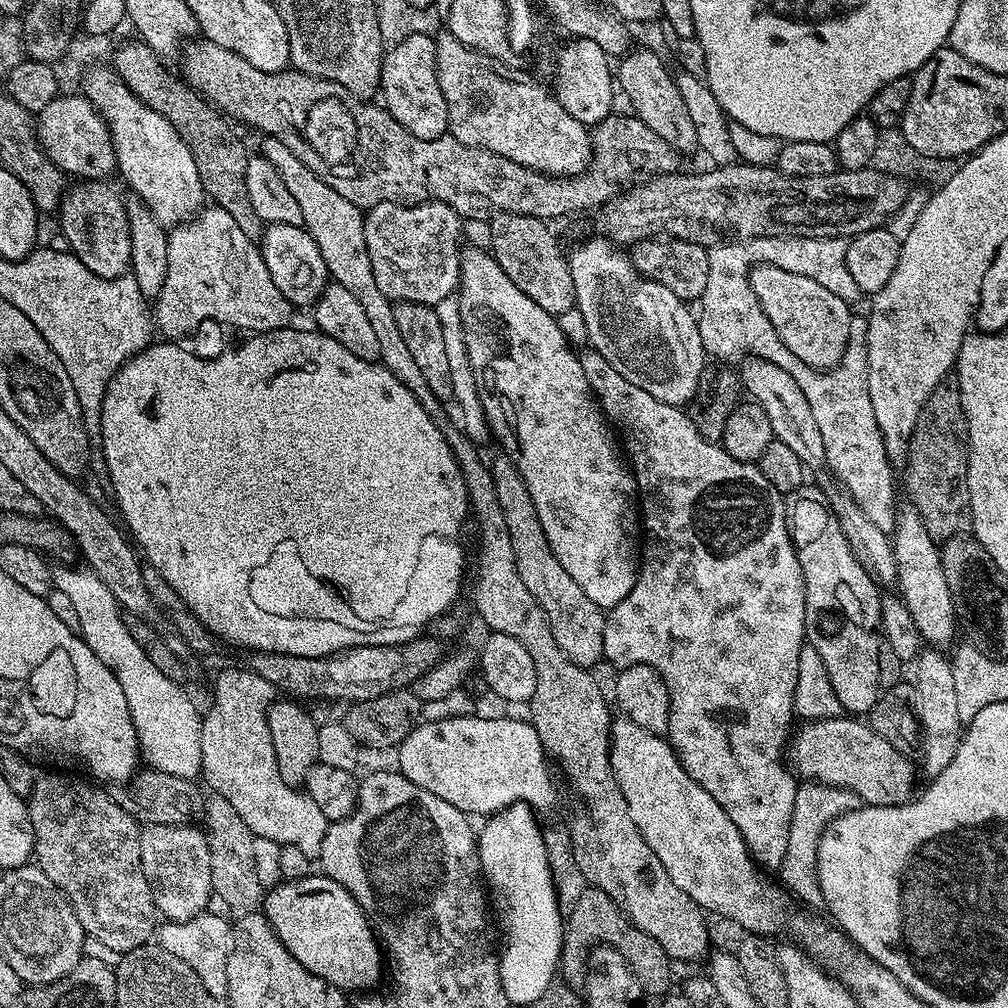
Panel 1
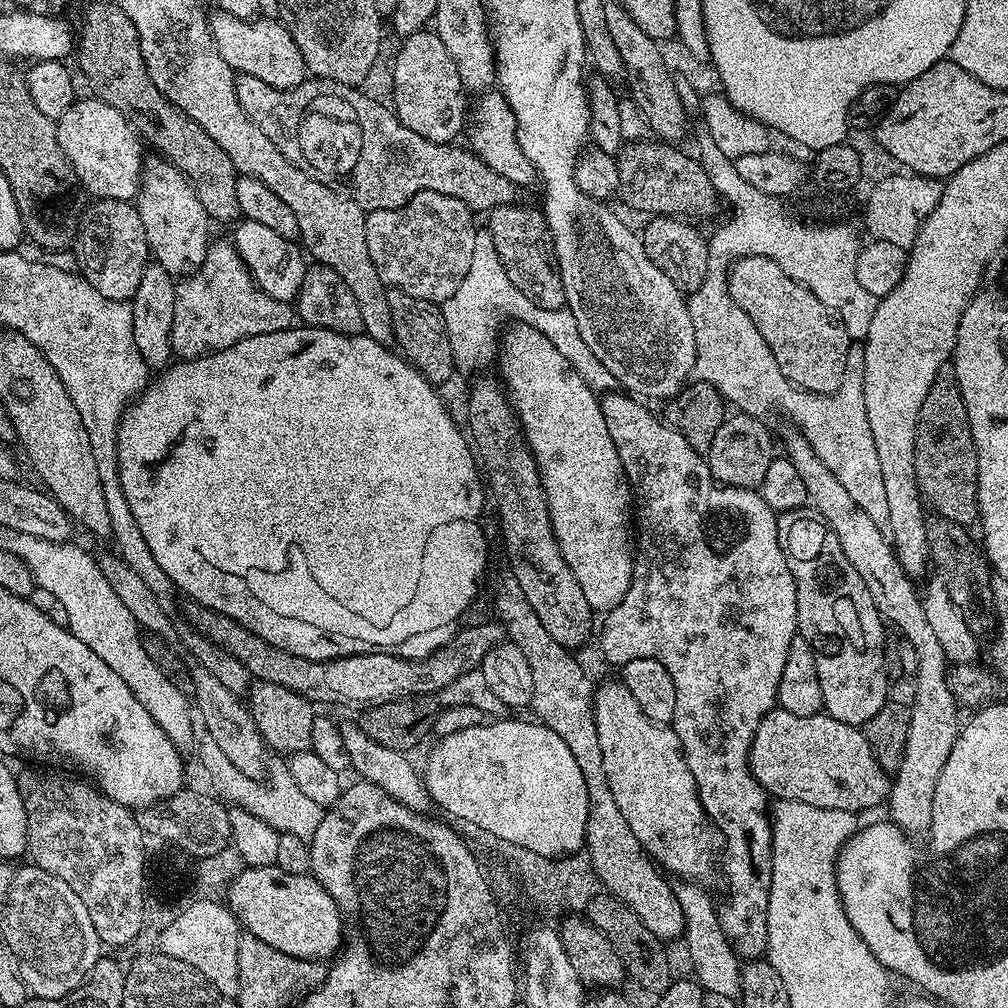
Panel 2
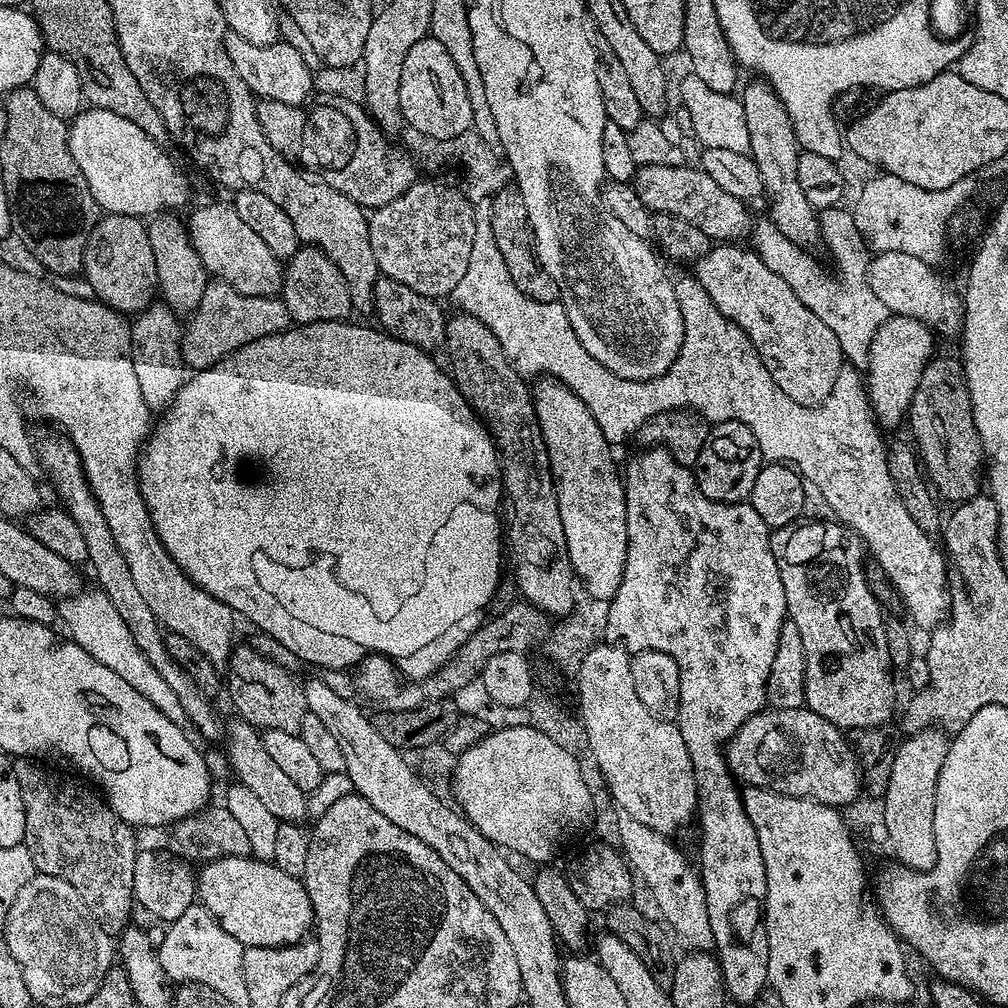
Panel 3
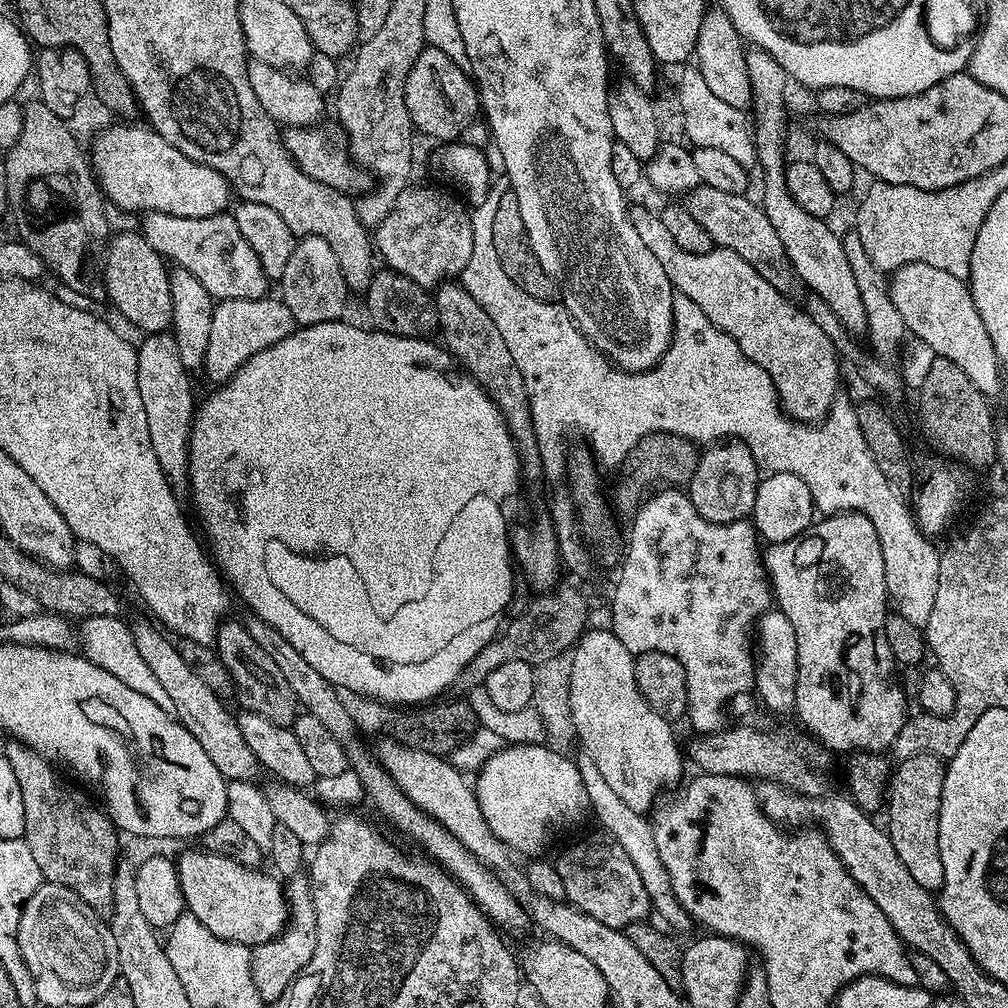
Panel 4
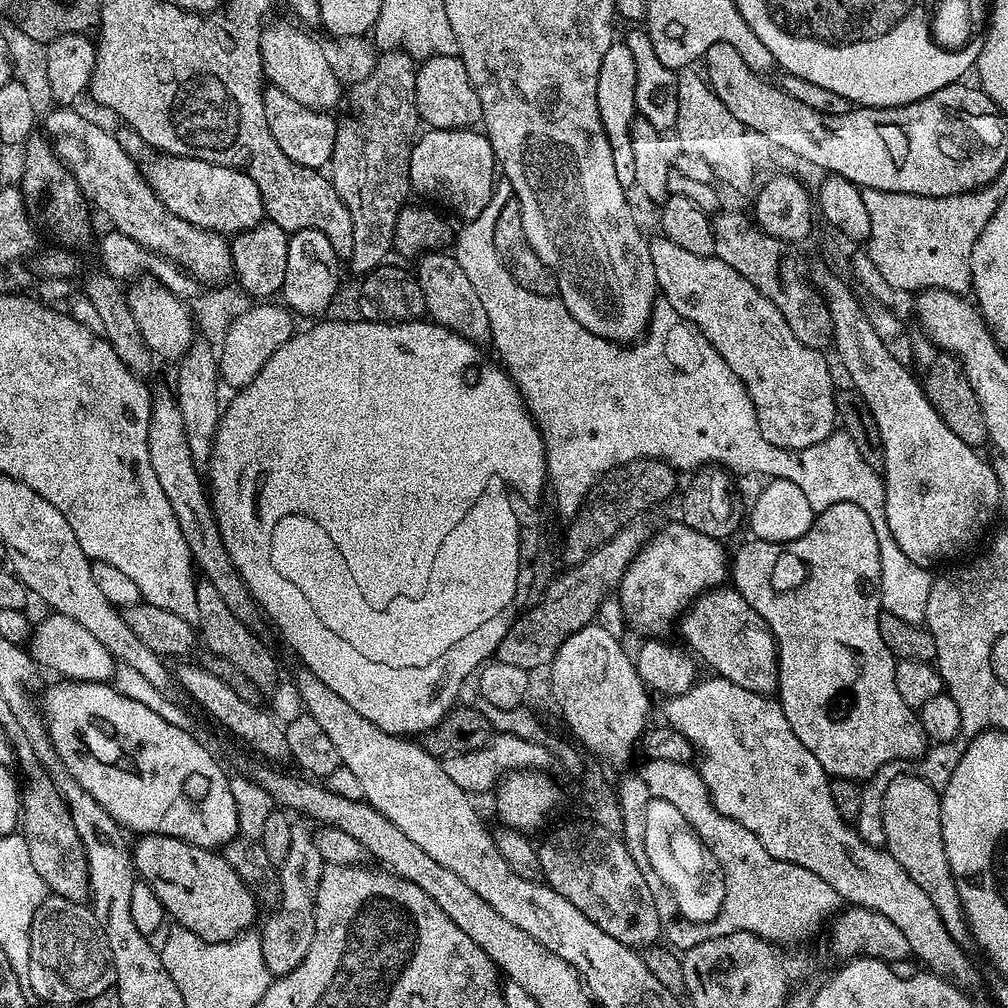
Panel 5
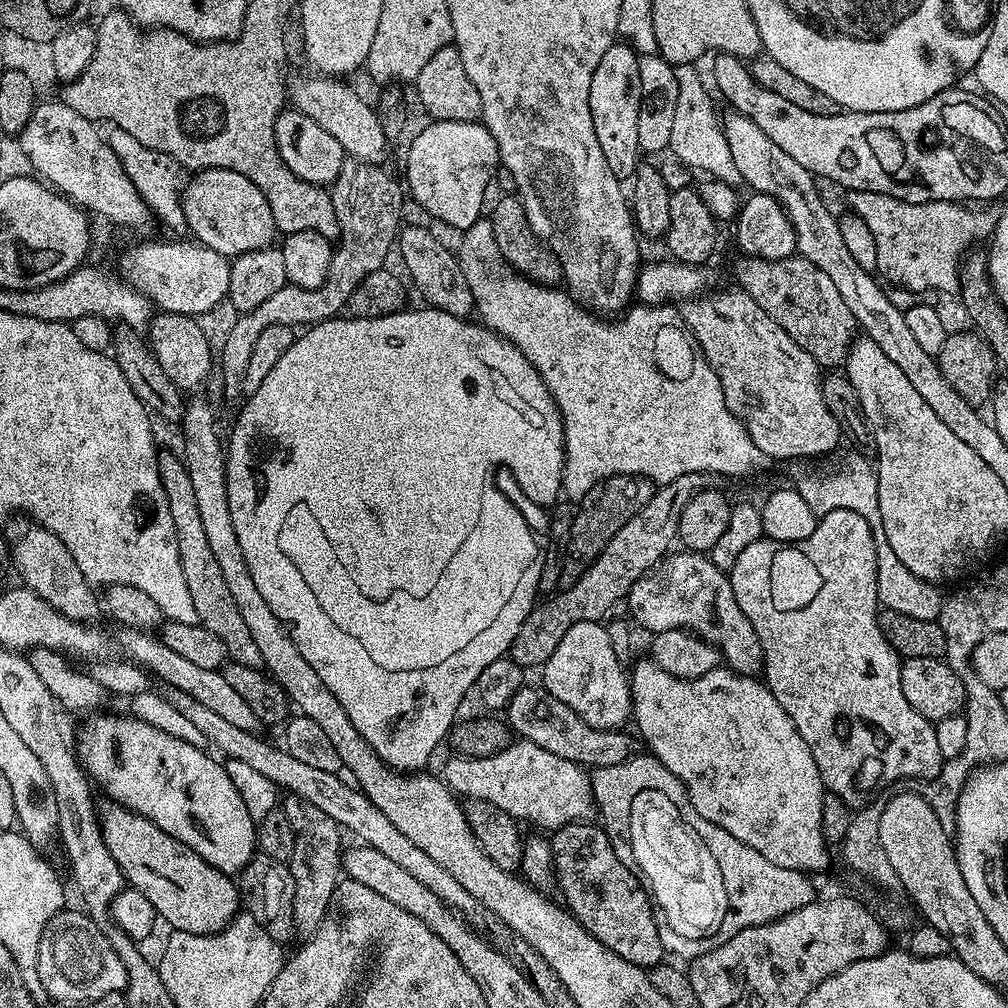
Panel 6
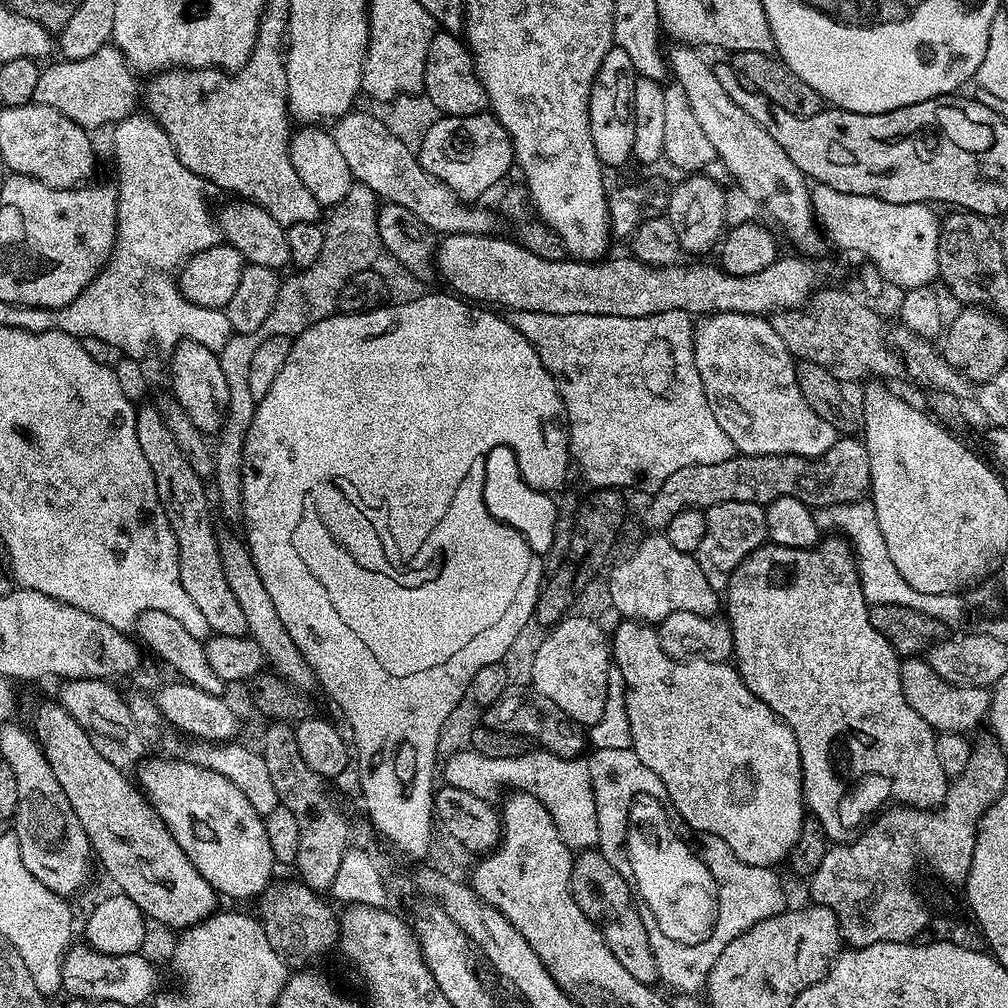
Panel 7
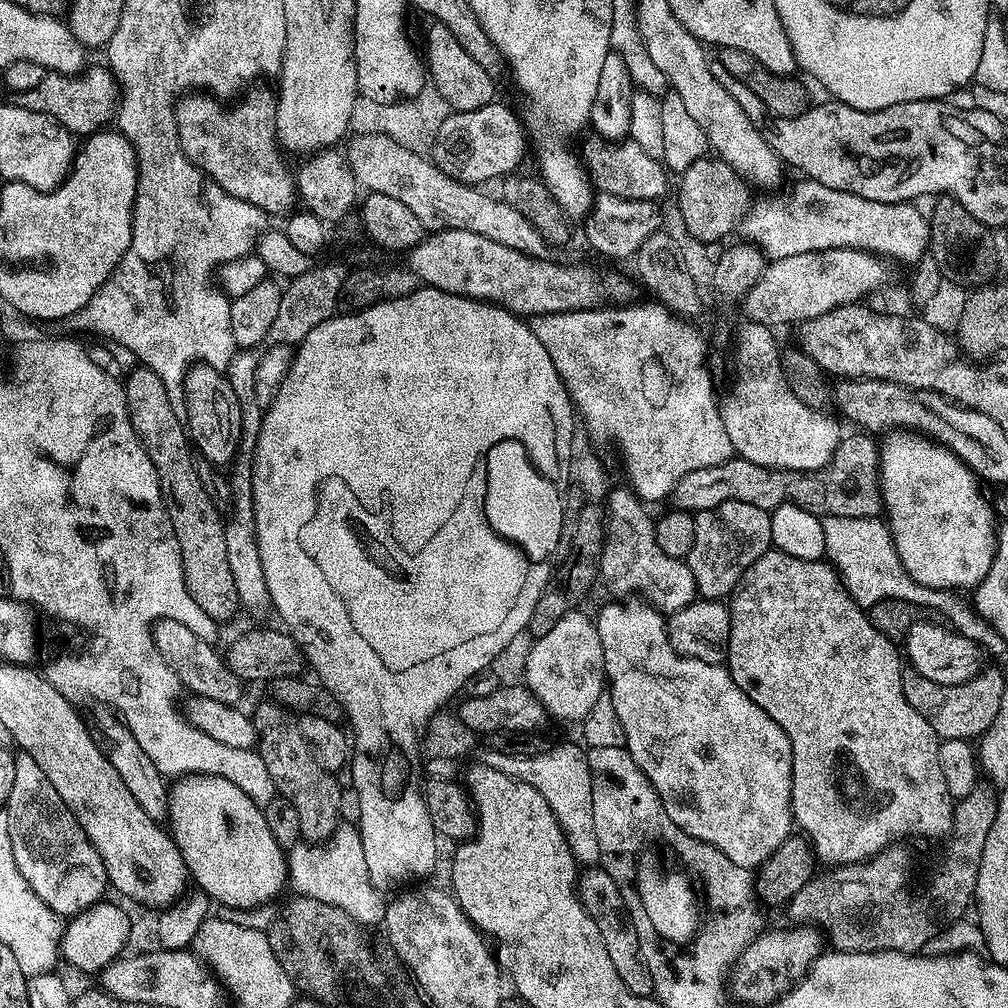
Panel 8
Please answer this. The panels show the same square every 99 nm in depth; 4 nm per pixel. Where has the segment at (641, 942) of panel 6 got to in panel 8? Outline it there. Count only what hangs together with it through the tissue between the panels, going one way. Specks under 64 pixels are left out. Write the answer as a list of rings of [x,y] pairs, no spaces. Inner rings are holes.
[[[600,866],[587,867],[581,873],[577,883],[577,895],[580,897],[580,902],[589,918],[598,926],[603,945],[606,946],[607,954],[610,955],[610,962],[614,963],[614,968],[622,978],[623,984],[636,996],[652,996],[653,979],[650,978],[644,961],[640,959],[639,935],[628,926],[624,912],[624,898],[620,891],[622,888],[619,881],[613,879],[611,873]]]

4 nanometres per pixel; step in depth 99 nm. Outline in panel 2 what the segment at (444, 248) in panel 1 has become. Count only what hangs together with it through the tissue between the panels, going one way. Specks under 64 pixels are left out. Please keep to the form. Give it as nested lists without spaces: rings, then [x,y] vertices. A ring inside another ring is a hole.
[[[426,190],[414,194],[401,208],[373,208],[365,215],[366,250],[370,250],[370,262],[374,262],[374,270],[378,270],[378,278],[388,288],[397,288],[406,294],[414,294],[414,298],[428,300],[431,304],[443,305],[446,298],[458,290],[462,278],[466,278],[466,270],[470,270],[470,257],[474,250],[474,238],[478,225],[472,221],[473,209],[450,194],[438,194],[434,190]]]

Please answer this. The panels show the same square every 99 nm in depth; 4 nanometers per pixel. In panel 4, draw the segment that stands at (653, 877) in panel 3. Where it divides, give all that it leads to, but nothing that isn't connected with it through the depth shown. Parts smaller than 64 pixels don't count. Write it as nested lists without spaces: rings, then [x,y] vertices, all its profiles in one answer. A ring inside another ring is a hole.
[[[580,750],[577,753],[574,756],[576,769],[578,774],[582,774],[582,786],[586,786],[586,798],[591,811],[594,816],[596,812],[597,818],[603,825],[601,826],[603,831],[612,836],[622,846],[626,855],[629,856],[630,861],[636,867],[646,892],[648,892],[655,915],[658,914],[676,930],[688,929],[689,926],[692,926],[691,918],[671,891],[669,876],[658,854],[651,823],[641,813],[631,810],[630,806],[618,797],[618,793],[606,783],[606,778],[600,773],[598,766],[594,766],[594,758],[589,752]]]

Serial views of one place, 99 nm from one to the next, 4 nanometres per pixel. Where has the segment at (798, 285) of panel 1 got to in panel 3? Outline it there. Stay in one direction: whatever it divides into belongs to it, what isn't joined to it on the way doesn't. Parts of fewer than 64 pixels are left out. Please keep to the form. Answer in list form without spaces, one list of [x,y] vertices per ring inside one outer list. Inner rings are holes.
[[[720,242],[706,255],[695,261],[694,278],[710,294],[716,311],[722,313],[731,323],[740,327],[740,331],[750,338],[752,348],[762,358],[766,370],[774,378],[776,385],[794,402],[804,408],[814,408],[824,403],[834,390],[834,382],[838,382],[838,374],[842,367],[842,353],[834,330],[825,325],[814,311],[802,304],[802,299],[794,294],[786,280],[770,270],[755,250],[743,252],[735,243]]]

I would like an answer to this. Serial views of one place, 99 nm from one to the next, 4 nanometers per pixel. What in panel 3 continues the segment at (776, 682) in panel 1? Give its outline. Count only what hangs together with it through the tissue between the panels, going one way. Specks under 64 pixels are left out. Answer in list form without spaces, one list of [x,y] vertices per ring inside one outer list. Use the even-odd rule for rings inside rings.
[[[648,446],[640,452],[632,461],[628,464],[628,469],[623,469],[622,479],[624,481],[624,497],[626,498],[626,538],[628,539],[628,549],[626,550],[626,570],[622,574],[622,586],[618,586],[618,594],[614,594],[614,598],[610,601],[609,606],[609,618],[607,619],[605,632],[603,634],[603,639],[605,641],[611,642],[624,649],[625,652],[631,654],[633,652],[641,652],[642,650],[662,650],[662,654],[670,654],[670,658],[674,658],[674,662],[678,664],[678,670],[680,671],[680,714],[678,717],[678,727],[680,733],[682,734],[682,742],[686,742],[686,750],[690,754],[690,762],[692,763],[692,769],[694,770],[694,778],[696,783],[694,785],[694,799],[698,805],[698,824],[700,820],[700,866],[698,865],[698,875],[700,881],[704,886],[705,890],[705,900],[706,906],[709,910],[710,927],[713,930],[713,938],[715,940],[714,945],[714,955],[720,962],[720,970],[724,977],[724,991],[726,993],[727,999],[732,1000],[736,1004],[744,1004],[744,1006],[750,1006],[756,1001],[759,996],[766,991],[769,987],[768,983],[768,967],[770,966],[770,942],[768,941],[768,935],[766,934],[766,926],[764,925],[764,899],[766,898],[766,866],[764,865],[764,859],[762,858],[762,850],[760,849],[760,839],[756,833],[756,827],[750,822],[750,818],[746,814],[744,809],[744,797],[742,795],[741,789],[738,787],[738,781],[731,772],[728,771],[728,762],[724,758],[724,753],[722,749],[727,745],[728,741],[731,740],[734,733],[736,733],[740,727],[742,727],[754,714],[758,714],[765,707],[768,698],[768,679],[770,678],[770,670],[774,666],[774,654],[778,650],[778,642],[780,641],[780,631],[782,626],[786,623],[786,617],[788,615],[788,607],[786,606],[786,590],[782,586],[782,574],[780,573],[780,561],[778,559],[777,553],[772,552],[772,548],[768,545],[768,535],[770,535],[770,529],[766,522],[762,522],[762,518],[758,518],[758,510],[754,510],[751,503],[745,502],[742,504],[719,504],[714,502],[710,498],[706,498],[706,494],[702,494],[702,490],[696,484],[696,478],[691,467],[680,464],[672,456],[672,453],[666,448],[661,448],[659,446]]]

